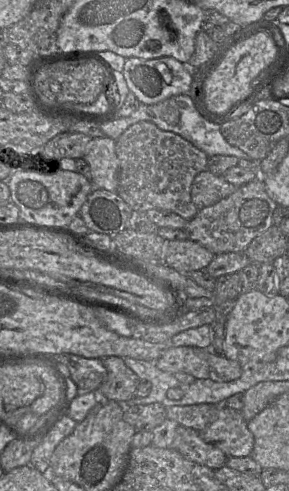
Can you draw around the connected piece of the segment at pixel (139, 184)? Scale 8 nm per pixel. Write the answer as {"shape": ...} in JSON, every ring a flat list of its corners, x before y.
{"shape":[[141,121,128,127,115,141,119,160,119,181,117,194,132,211,158,209,173,212,187,221,198,213,191,199,191,186,196,175,207,170,209,156,176,133,163,131,154,123]]}

